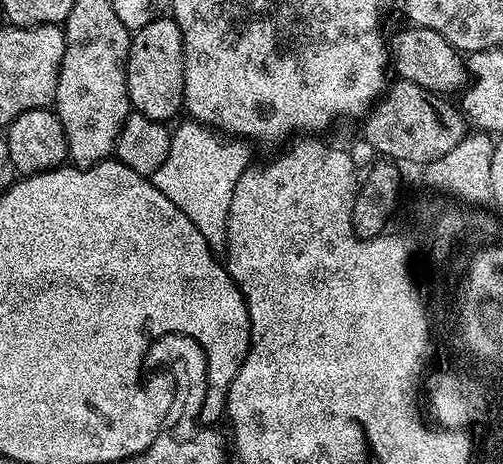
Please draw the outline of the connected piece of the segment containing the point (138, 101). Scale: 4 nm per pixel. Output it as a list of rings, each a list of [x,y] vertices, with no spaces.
[[[159,17],[133,32],[126,58],[126,84],[130,106],[135,112],[157,123],[170,121],[184,104],[184,57],[182,34],[173,17]]]

